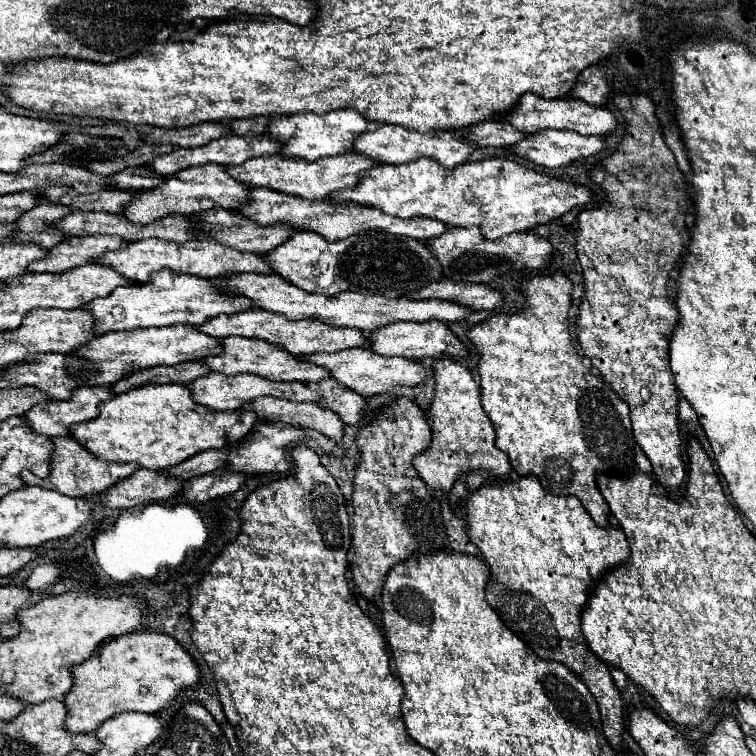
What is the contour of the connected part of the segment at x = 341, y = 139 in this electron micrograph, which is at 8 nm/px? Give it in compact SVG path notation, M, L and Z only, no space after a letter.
M339 109L339 111L325 113L325 115L295 113L295 115L287 115L287 117L275 117L269 125L269 133L265 133L265 135L283 143L281 155L313 161L313 159L335 157L335 155L351 151L357 135L369 131L371 127L373 127L373 123L369 119L365 119L363 115L359 115L359 111Z

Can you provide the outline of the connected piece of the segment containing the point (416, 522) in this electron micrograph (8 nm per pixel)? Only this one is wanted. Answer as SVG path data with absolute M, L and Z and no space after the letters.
M401 397L397 403L381 411L373 425L367 425L359 431L357 445L361 449L361 461L355 473L355 491L353 491L353 553L349 563L353 565L353 583L359 593L369 601L375 601L383 591L383 583L391 567L413 557L415 553L435 553L449 547L449 537L443 525L441 503L435 501L433 493L421 481L413 467L413 457L425 451L431 445L431 427L425 421L421 409L411 403L407 397Z

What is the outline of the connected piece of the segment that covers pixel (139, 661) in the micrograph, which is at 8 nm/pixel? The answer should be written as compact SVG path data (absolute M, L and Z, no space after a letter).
M151 629L103 641L89 661L75 665L71 671L75 683L65 697L69 711L65 725L73 733L93 733L107 719L127 711L157 713L169 707L179 691L195 689L201 679L201 671L187 649L171 635Z

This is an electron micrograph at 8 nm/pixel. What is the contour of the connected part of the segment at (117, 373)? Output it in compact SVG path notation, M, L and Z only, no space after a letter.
M171 325L171 327L147 327L133 331L111 331L93 339L85 347L81 347L75 355L91 359L97 367L97 373L87 381L89 385L111 385L117 383L133 369L145 369L155 365L177 365L183 361L205 359L213 355L221 355L223 343L217 337L203 335L195 325Z

